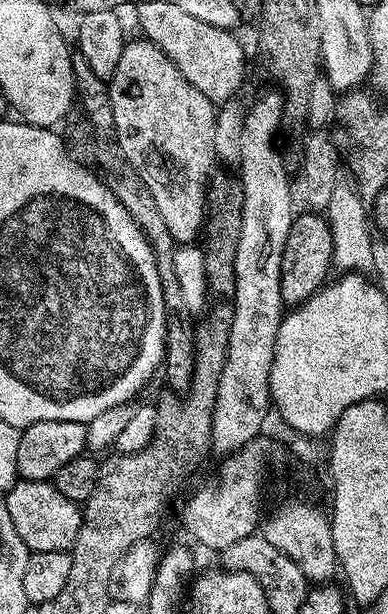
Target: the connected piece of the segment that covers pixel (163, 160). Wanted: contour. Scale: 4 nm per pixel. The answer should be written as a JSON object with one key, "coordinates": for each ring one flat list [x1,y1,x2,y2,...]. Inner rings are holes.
{"coordinates":[[138,40,124,44,117,71,107,86,116,137,126,159,152,192,169,235,177,243,191,243,203,232,207,182,217,165,213,151,217,105,177,71,165,51,151,41]]}

